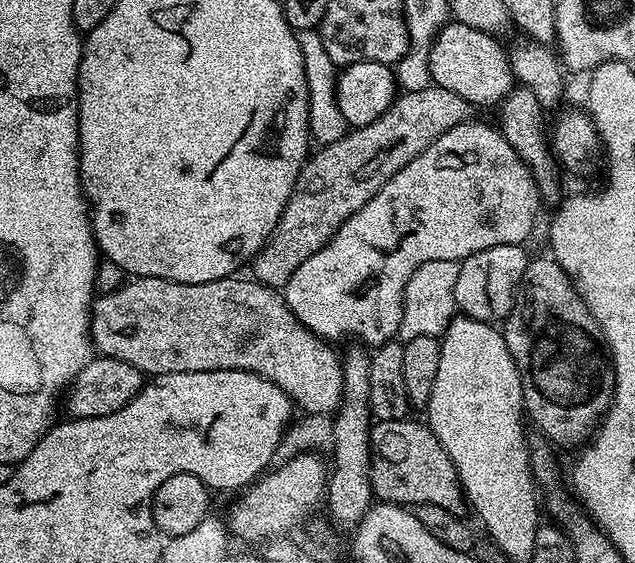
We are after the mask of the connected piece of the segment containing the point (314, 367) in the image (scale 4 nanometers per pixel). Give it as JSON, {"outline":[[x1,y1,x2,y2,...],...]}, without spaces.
{"outline":[[235,275,227,276,214,282,202,282,201,284,179,284,162,278,150,278,149,276,138,276,129,279,121,288,114,290,105,296,97,295,92,301,92,311,88,318,88,332,92,335,93,349,99,355,118,358,118,362,130,362,145,377,161,376,162,374,178,374,179,372,205,372,206,370,238,370,239,372,253,372,278,386,288,395,297,409,305,408,303,411,310,416,328,416,335,413,340,407,340,400,344,396,344,383,342,382,341,357,331,343,325,342,315,336,290,310,290,306,284,301,283,295,277,289,260,284,255,278,248,280,236,280]]}

